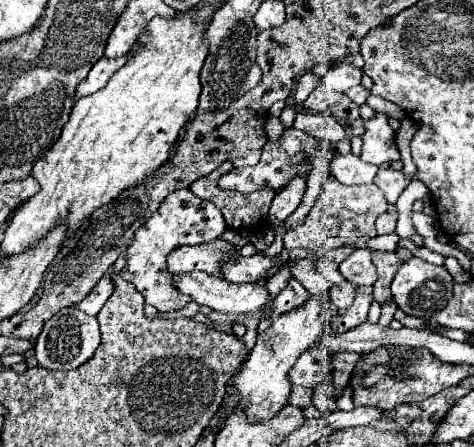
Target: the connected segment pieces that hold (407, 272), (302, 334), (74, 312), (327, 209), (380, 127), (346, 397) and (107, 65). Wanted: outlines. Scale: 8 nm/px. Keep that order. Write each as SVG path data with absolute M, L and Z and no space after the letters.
M411 257L397 269L395 279L391 283L391 293L393 293L399 309L403 309L405 313L415 315L415 317L429 319L433 315L433 311L441 311L441 307L445 307L445 303L449 303L449 297L453 295L453 285L455 285L455 281L443 265L437 267L419 257Z
M311 295L301 307L287 311L283 315L275 315L271 327L257 335L253 351L249 353L241 371L233 377L233 385L241 393L239 407L247 409L247 417L251 421L269 419L269 415L275 415L283 405L287 405L287 397L291 391L287 373L297 361L297 357L305 349L309 349L317 337L325 333L329 319L331 315L321 307L321 299L317 295Z
M71 305L71 307L61 309L59 313L55 313L43 325L41 335L37 337L37 343L35 343L35 357L37 357L39 365L45 369L71 371L71 369L77 369L79 365L83 365L85 361L91 359L93 351L99 345L99 339L101 339L101 333L99 333L97 317L85 315L83 311L79 311L77 307Z
M333 175L327 177L323 191L319 195L319 201L297 229L288 232L284 242L284 248L297 249L337 249L337 247L365 247L371 237L375 237L375 219L385 213L385 197L379 191L377 185L343 185L333 179Z
M377 113L371 121L365 123L361 159L365 163L391 163L399 160L399 151L395 145L395 131L387 125L387 115Z
M350 385L346 386L343 395L336 401L337 408L342 411L351 411L354 409L352 401L353 390Z
M129 52L125 57L121 57L121 59L105 59L105 57L101 57L101 59L93 65L93 69L89 71L89 75L87 75L83 81L77 83L77 89L75 89L75 97L73 97L73 99L77 101L77 99L81 99L81 97L85 97L85 95L91 95L91 93L103 89L103 87L107 85L109 77L111 77L117 69L121 69L133 53L134 52Z

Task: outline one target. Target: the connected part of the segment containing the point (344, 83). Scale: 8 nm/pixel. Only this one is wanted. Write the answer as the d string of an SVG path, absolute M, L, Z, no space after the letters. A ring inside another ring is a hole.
M337 63L329 73L327 79L333 83L337 91L347 91L361 83L361 71L353 67L353 63Z

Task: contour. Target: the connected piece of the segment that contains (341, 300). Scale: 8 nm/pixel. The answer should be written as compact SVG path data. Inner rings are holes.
M351 283L333 285L331 287L331 297L333 297L333 305L339 311L345 311L345 307L351 307L351 303L355 299L355 285L351 285Z

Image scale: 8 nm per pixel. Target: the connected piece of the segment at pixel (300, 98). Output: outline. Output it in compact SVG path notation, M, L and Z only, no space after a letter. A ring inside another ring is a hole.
M313 73L299 75L297 77L297 83L295 83L295 93L293 93L295 101L297 103L303 103L309 97L309 93L315 89L315 85L317 85L317 77Z

